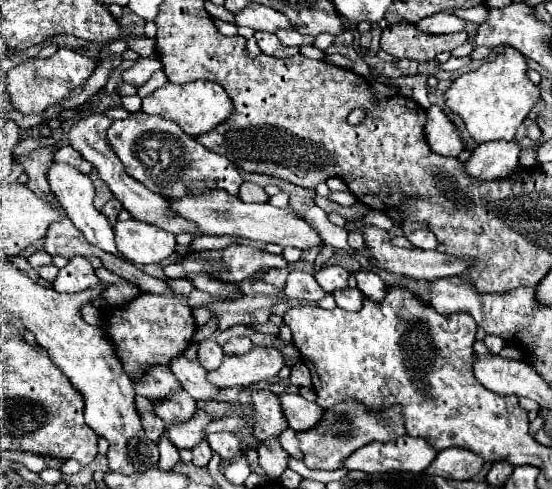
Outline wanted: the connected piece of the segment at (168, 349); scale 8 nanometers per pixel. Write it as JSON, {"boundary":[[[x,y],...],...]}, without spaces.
{"boundary":[[[142,292],[126,306],[120,308],[102,308],[102,330],[112,342],[118,360],[122,362],[124,372],[132,382],[142,378],[152,366],[168,364],[172,358],[180,356],[196,332],[196,322],[192,308],[188,306],[188,296],[178,294],[148,294]]]}

